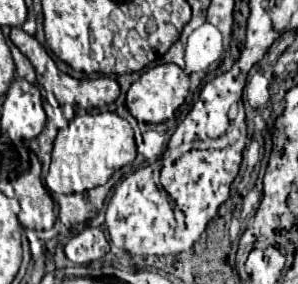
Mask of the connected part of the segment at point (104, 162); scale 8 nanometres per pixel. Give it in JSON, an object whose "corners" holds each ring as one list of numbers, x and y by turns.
{"corners":[[115,112,75,115,65,129,57,133,47,187,51,193,83,193,109,181,109,177,135,159,135,139,129,121]]}

